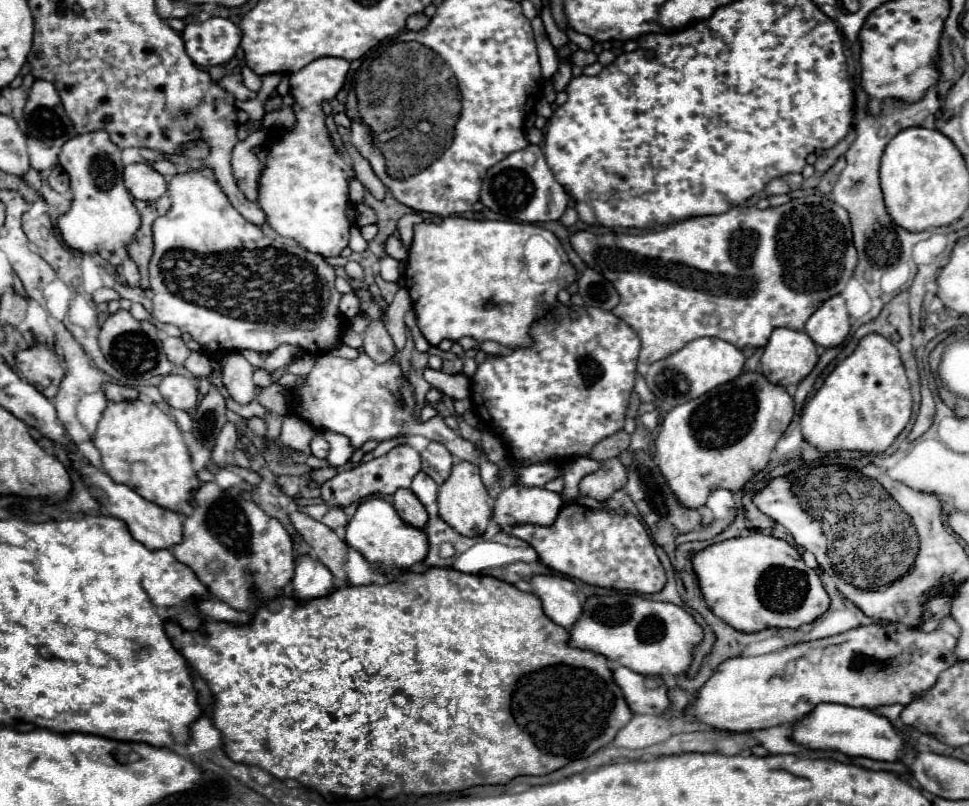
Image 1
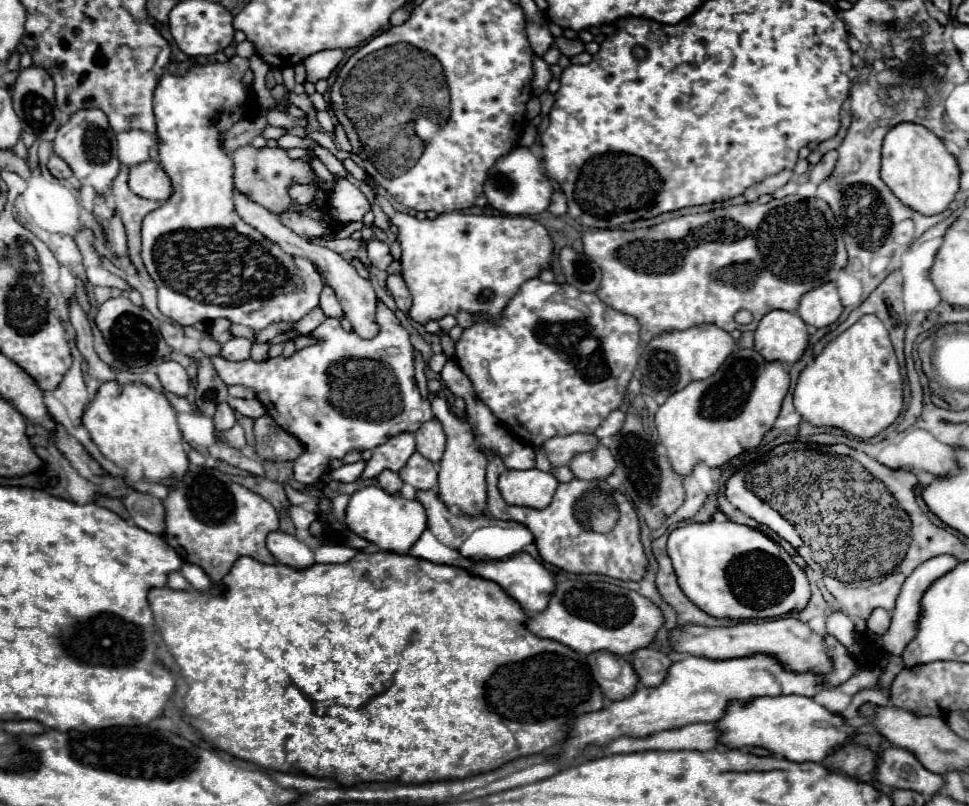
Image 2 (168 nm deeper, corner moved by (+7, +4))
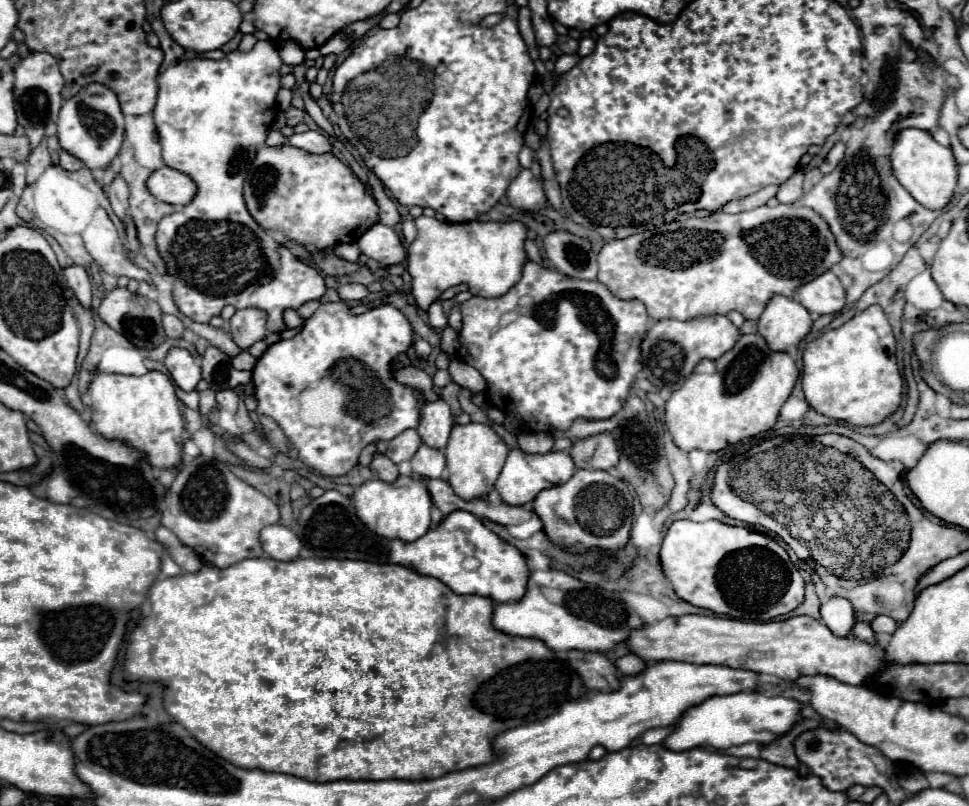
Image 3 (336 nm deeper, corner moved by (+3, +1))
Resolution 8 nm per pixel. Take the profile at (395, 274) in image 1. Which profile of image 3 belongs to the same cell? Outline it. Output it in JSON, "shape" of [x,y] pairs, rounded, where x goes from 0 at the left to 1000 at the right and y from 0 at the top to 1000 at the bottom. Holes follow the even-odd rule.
{"shape":[[[386,278],[384,283],[380,283],[380,288],[376,288],[372,293],[369,305],[372,305],[374,315],[388,323],[396,333],[400,333],[405,328],[415,328],[419,323],[419,310],[417,310],[411,290],[402,280]]]}

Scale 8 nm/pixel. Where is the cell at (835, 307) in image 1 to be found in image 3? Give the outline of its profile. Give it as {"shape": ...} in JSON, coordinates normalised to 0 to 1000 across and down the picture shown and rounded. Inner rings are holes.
{"shape":[[[859,335],[826,355],[821,360],[819,372],[826,375],[836,390],[842,390],[842,392],[865,390],[873,377],[871,357]]]}

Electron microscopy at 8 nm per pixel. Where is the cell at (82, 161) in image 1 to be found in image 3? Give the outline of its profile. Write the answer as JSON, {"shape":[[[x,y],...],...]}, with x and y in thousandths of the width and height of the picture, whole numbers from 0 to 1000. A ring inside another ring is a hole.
{"shape":[[[93,104],[83,114],[83,119],[74,119],[66,124],[66,132],[60,144],[60,174],[62,181],[78,194],[91,211],[105,208],[109,211],[116,199],[122,194],[128,171],[128,141],[124,139],[124,129],[118,114],[111,109],[103,109],[103,104]]]}

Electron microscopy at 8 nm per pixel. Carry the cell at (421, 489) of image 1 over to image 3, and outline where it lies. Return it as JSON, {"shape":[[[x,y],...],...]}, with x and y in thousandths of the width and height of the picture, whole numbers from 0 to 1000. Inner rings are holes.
{"shape":[[[436,551],[425,568],[425,588],[431,593],[456,593],[458,588],[458,561]]]}

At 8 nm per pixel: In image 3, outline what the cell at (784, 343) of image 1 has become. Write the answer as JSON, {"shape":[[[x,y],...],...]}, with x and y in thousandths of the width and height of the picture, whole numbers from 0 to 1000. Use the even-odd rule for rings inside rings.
{"shape":[[[799,367],[782,397],[782,414],[797,437],[813,437],[832,419],[838,400],[838,390],[828,377],[811,367]]]}

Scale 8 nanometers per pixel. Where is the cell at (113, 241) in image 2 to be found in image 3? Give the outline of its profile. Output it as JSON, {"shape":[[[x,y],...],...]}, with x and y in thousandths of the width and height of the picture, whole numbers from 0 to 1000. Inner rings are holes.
{"shape":[[[120,218],[120,223],[109,231],[109,243],[116,253],[116,261],[118,266],[124,270],[124,275],[128,280],[132,280],[134,270],[132,270],[132,231],[128,228],[128,223],[124,218]]]}

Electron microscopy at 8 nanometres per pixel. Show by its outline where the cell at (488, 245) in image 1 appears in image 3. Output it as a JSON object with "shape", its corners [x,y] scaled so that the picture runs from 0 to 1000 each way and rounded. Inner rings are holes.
{"shape":[[[429,270],[431,293],[421,308],[421,337],[425,342],[425,367],[429,380],[442,387],[452,367],[466,357],[481,352],[487,367],[514,370],[520,367],[535,347],[545,325],[541,300],[545,285],[535,275],[456,275],[450,270]]]}

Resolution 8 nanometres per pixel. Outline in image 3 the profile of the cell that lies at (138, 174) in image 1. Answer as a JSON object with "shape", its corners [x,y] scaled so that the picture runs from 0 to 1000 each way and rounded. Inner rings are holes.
{"shape":[[[173,206],[159,211],[151,223],[151,231],[159,246],[173,251],[182,258],[192,256],[202,241],[202,228],[198,226],[198,221]]]}

